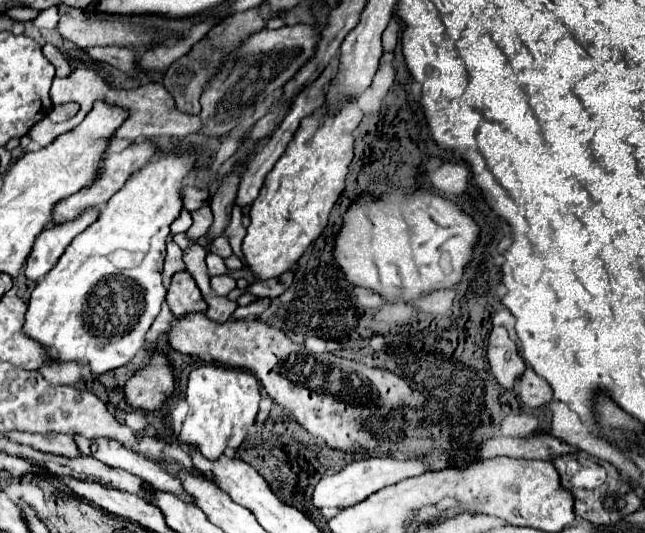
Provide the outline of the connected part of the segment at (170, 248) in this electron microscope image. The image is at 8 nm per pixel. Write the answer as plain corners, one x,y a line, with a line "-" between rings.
169,242
169,244
167,244
167,256
165,256
163,282
169,286
173,274
183,272
183,270
185,270
185,264
183,264
183,250
181,250
175,242

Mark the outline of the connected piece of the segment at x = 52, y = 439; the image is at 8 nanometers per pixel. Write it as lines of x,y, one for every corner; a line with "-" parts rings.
11,432
9,438
19,444
27,444
39,452
65,456
65,458
77,458
81,456
81,450
77,442
67,434
23,434
23,432

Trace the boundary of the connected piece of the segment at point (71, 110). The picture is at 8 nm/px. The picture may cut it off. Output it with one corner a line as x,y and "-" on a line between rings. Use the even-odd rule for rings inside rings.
67,102
67,104
57,104
53,106
49,118
51,120
69,120
79,112
79,104
77,102

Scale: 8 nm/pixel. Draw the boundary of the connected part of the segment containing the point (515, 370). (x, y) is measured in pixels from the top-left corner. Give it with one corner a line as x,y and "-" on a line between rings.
495,326
491,330
487,358
497,382
507,390
513,388
515,378
519,378
527,368
525,360
517,350
517,344
511,340
509,332
503,326

